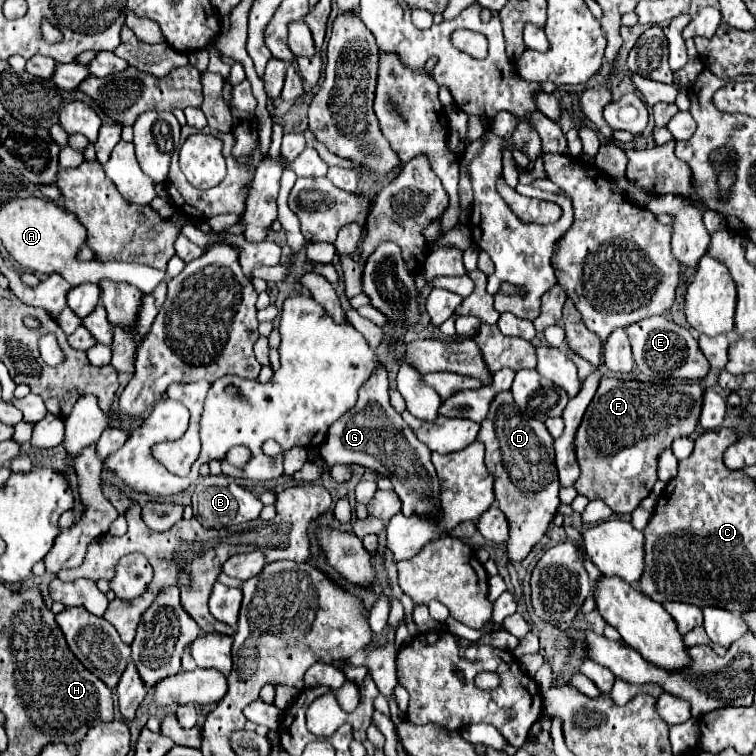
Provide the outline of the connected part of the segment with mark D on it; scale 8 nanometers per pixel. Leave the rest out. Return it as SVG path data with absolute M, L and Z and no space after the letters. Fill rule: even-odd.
M502 391L490 403L490 411L482 421L478 441L486 445L486 465L494 473L496 501L510 521L510 539L506 543L508 555L512 561L522 561L544 537L556 507L560 505L554 439L542 421L534 421L516 409L510 391Z

